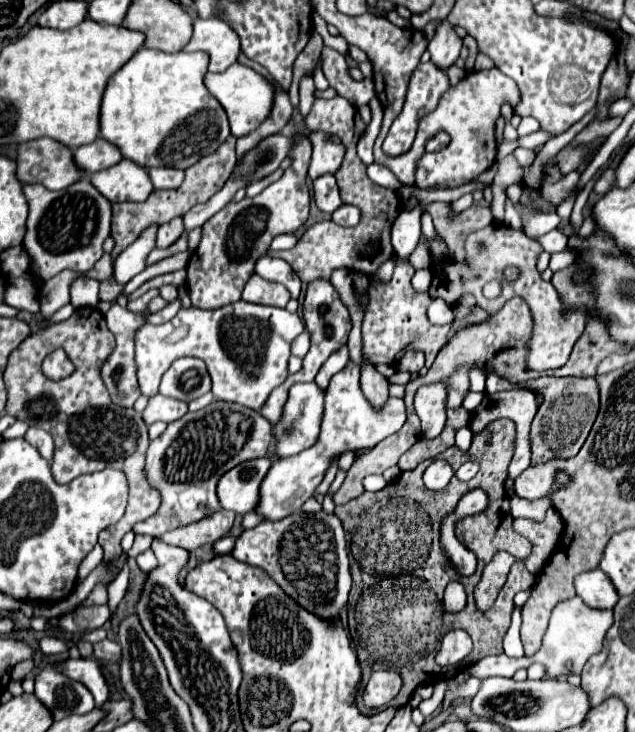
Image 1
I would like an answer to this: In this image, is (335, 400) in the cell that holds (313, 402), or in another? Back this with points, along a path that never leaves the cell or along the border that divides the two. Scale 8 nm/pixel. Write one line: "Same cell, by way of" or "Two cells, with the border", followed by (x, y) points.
Two cells, with the border (276, 458), (297, 455), (313, 447), (318, 442), (319, 436), (321, 436), (321, 424), (324, 414), (325, 390)

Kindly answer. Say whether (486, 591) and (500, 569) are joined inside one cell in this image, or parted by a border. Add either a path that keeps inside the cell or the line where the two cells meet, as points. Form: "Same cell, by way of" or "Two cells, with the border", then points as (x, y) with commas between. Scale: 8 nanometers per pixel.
Same cell, by way of (489, 573)

